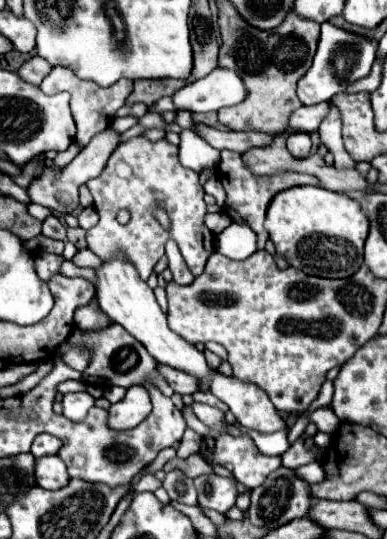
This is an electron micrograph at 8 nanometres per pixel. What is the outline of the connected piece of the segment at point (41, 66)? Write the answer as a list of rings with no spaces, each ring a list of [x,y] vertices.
[[[33,56],[33,58],[29,58],[27,62],[21,64],[21,68],[17,70],[17,74],[19,74],[21,80],[39,86],[41,80],[43,80],[43,76],[47,74],[47,70],[51,70],[51,64],[47,64],[47,60],[43,60],[41,56]]]

